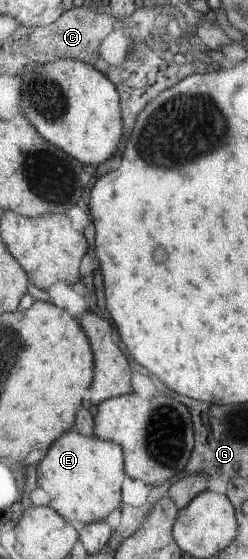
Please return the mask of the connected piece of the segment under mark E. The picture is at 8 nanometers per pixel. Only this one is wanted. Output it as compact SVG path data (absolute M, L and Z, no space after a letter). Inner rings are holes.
M68 430L60 435L36 465L37 486L42 487L50 497L48 507L55 509L67 522L82 524L107 520L107 516L121 504L121 482L126 476L123 451L119 444L85 437Z

